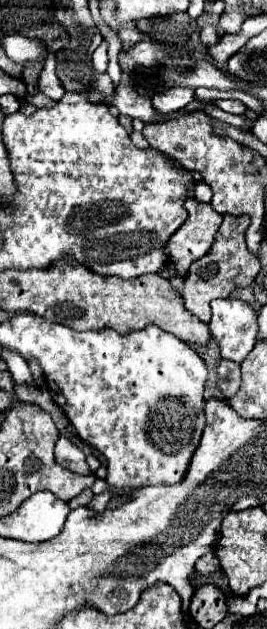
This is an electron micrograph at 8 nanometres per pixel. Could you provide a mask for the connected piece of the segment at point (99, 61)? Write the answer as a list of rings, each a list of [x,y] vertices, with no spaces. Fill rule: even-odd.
[[[103,42],[93,52],[93,68],[95,68],[95,74],[101,74],[101,72],[107,70],[107,42]]]

